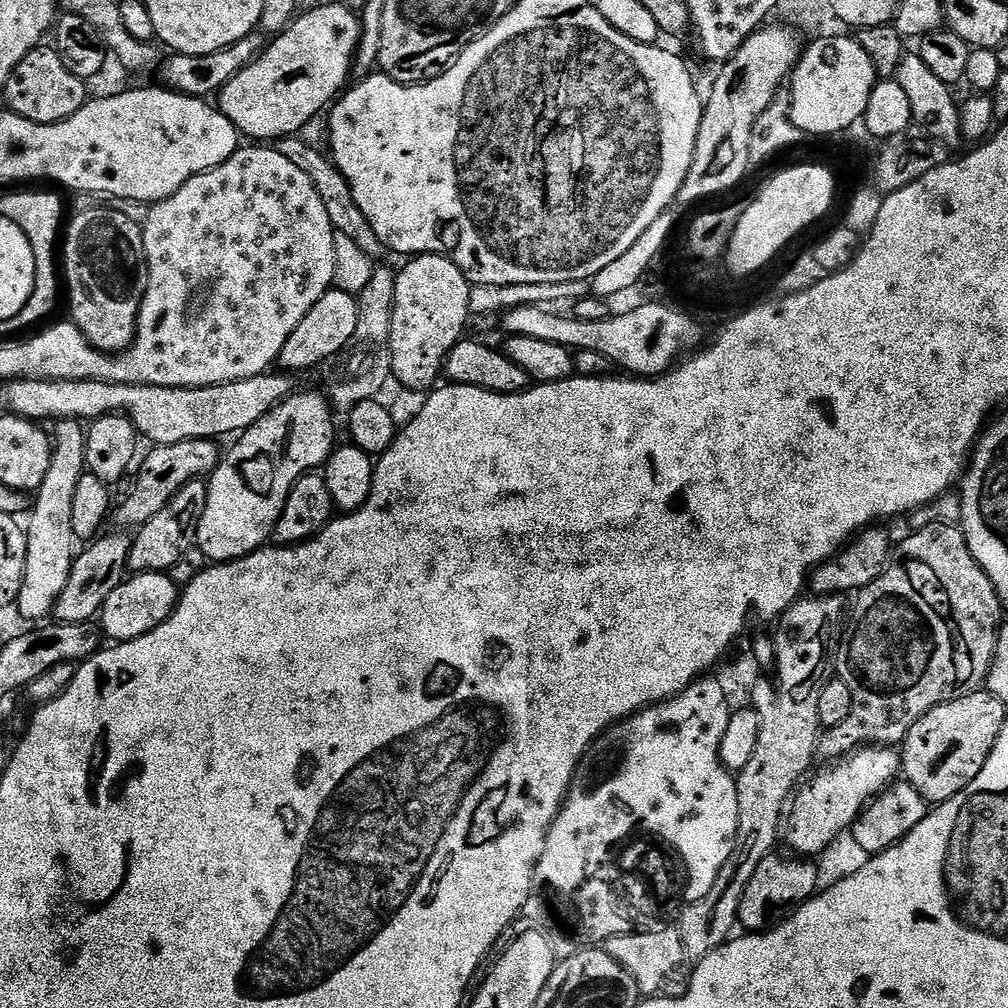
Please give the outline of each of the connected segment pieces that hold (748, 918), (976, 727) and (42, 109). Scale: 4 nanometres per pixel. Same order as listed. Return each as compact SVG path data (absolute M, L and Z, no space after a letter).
M769 854L766 858L762 858L762 862L758 862L758 870L754 870L742 894L738 924L741 929L752 934L767 932L768 929L775 928L781 920L788 919L789 910L812 899L821 887L820 872L812 865L815 863L811 859L797 858L795 855L792 855L793 857L776 855Z
M987 690L956 696L934 706L910 730L902 745L902 776L922 794L929 805L944 804L954 794L966 790L986 766L1000 732L1006 727L1006 706Z
M39 46L22 58L22 62L10 74L10 82L2 89L7 111L39 124L53 124L78 114L90 99L89 85L78 74L66 70L66 62L57 54L55 47Z

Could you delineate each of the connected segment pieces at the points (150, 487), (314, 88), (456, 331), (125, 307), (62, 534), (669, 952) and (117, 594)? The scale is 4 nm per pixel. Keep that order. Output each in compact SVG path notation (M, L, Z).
M187 440L153 447L153 452L145 460L143 457L139 461L136 472L138 486L134 494L123 497L124 505L115 509L114 520L116 516L117 522L121 524L117 525L124 530L142 527L150 522L150 518L154 518L154 514L158 514L158 510L162 510L162 506L166 506L166 502L170 502L170 498L174 498L174 494L178 494L178 490L182 490L182 486L186 486L186 482L211 477L222 459L222 448L220 452L218 445L216 440Z
M347 3L324 4L321 8L310 9L309 12L303 13L303 11L301 11L299 15L292 20L291 24L265 47L264 51L257 56L256 60L250 62L250 66L246 66L237 76L230 78L230 82L226 82L226 86L218 93L218 107L220 112L226 114L226 118L230 118L230 122L234 122L234 126L240 132L241 137L248 139L249 136L249 138L252 139L249 141L252 142L275 142L277 140L283 140L285 136L294 136L303 133L303 128L306 127L324 107L325 111L325 109L345 91L346 85L349 83L348 75L351 77L354 72L354 57L359 41L360 17L353 9L348 7Z
M443 254L413 256L405 264L408 265L396 272L394 318L386 341L386 349L388 348L389 352L387 355L390 357L391 375L396 377L398 382L402 382L402 385L412 390L427 393L437 383L435 380L439 376L441 378L448 356L465 335L464 327L467 326L468 320L470 321L472 311L470 306L472 284L463 270Z
M91 206L76 217L71 217L62 240L62 276L66 281L66 296L72 307L71 323L79 328L100 352L124 352L136 337L136 315L148 289L148 259L144 253L144 234L141 225L130 222L118 210Z
M62 420L55 428L56 432L54 431L52 436L50 470L46 470L42 486L34 493L30 515L26 520L28 533L26 578L22 578L22 594L18 594L14 605L15 611L20 611L26 619L36 620L32 622L44 622L53 615L62 590L66 590L66 582L70 582L70 570L74 559L72 544L77 543L70 522L74 510L74 486L78 486L86 471L88 434L85 425L78 420Z
M660 926L657 928L657 932L637 930L623 933L620 936L611 937L606 943L610 958L614 958L632 975L640 988L641 997L644 998L659 997L667 993L664 992L667 988L676 988L680 983L683 985L690 976L690 961L686 954L686 946L680 937L679 927Z
M135 573L121 581L101 608L100 626L103 633L124 643L127 640L142 637L168 620L179 603L179 585L176 585L169 573Z

